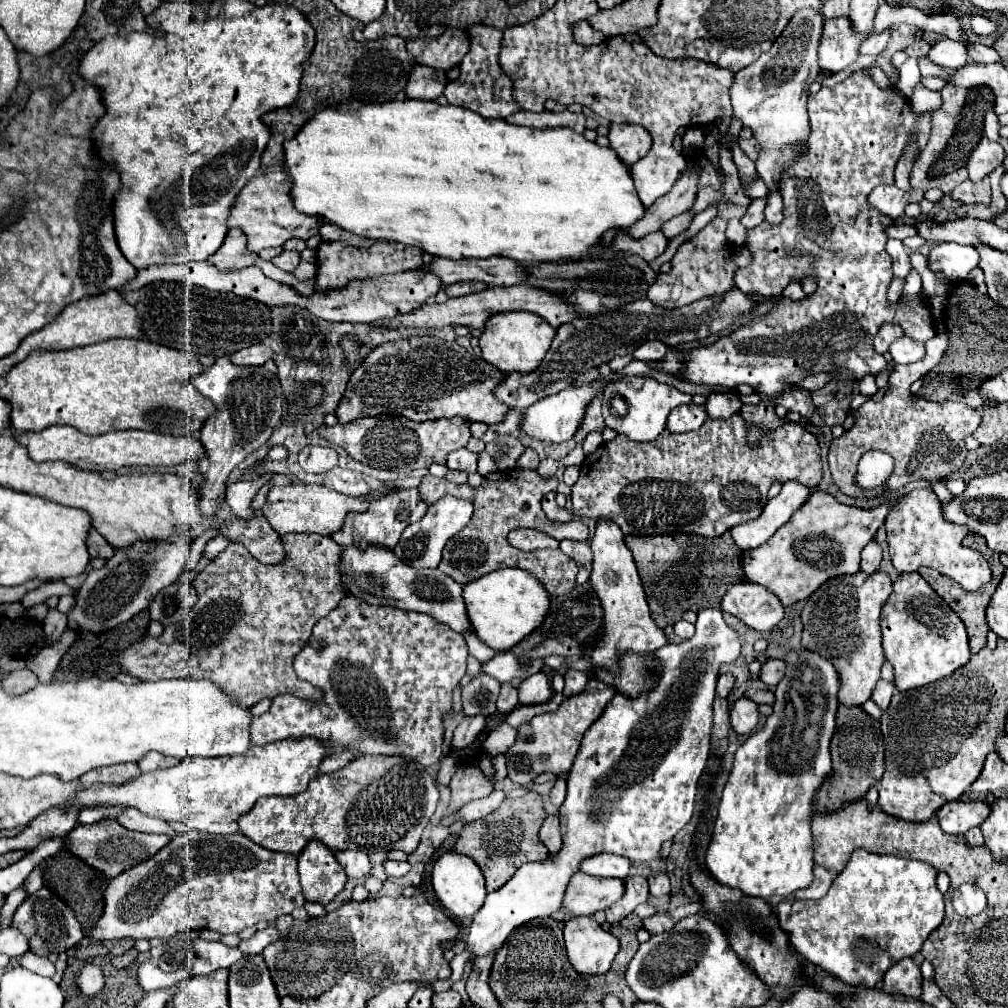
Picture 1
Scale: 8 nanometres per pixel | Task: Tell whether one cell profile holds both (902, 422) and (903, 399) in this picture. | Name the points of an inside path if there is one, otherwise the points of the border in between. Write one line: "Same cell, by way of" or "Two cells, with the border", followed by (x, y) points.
Same cell, by way of (896, 410)

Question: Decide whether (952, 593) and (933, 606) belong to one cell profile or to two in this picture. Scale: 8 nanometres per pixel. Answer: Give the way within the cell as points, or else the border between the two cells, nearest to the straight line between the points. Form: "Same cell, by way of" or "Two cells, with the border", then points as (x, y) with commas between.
Two cells, with the border (920, 572), (921, 577), (931, 585), (941, 599), (947, 602), (947, 605), (957, 613), (965, 624), (972, 654)

